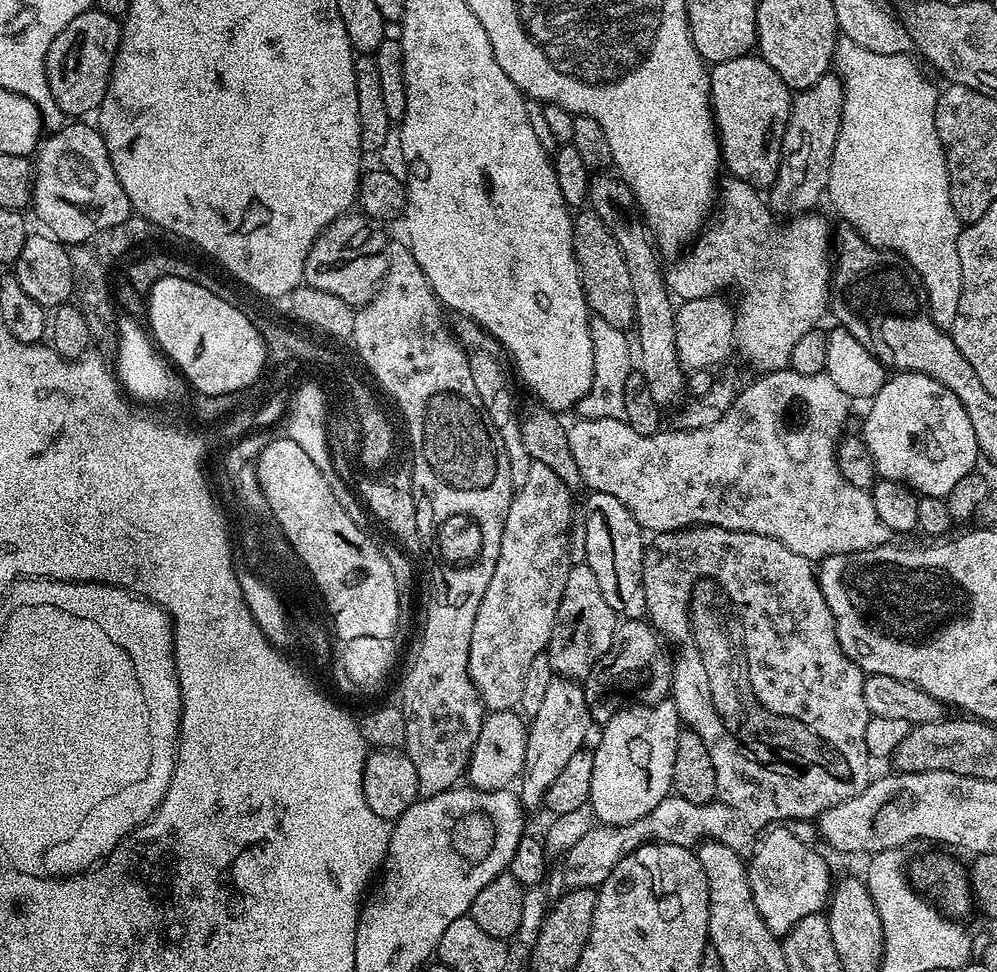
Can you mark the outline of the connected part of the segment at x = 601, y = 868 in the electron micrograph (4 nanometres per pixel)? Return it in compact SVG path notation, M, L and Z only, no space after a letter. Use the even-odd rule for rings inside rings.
M669 794L665 800L658 802L658 806L654 806L654 810L650 810L650 814L638 818L638 822L622 826L597 823L587 831L586 835L562 856L564 880L569 889L599 889L600 884L607 885L611 881L614 866L618 866L622 858L626 858L642 845L653 842L695 849L705 840L717 840L730 846L730 850L734 850L739 856L747 857L754 848L751 835L753 836L753 833L742 814L738 814L738 810L730 806L719 802L695 804L681 796Z

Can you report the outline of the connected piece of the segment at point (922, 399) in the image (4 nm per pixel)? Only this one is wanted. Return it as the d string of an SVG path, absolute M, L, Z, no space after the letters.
M897 371L885 379L882 390L878 390L878 394L872 397L867 408L868 417L864 420L862 435L874 458L877 477L881 480L907 484L920 496L946 498L961 478L966 478L966 474L974 471L976 460L981 459L980 447L974 426L970 426L970 414L966 414L966 406L962 406L956 395L933 376L921 372Z

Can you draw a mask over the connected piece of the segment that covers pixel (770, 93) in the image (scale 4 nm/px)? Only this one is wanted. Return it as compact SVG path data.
M758 54L730 58L721 64L711 65L708 81L712 95L712 116L716 120L716 134L720 137L720 158L733 177L758 190L768 190L775 182L780 164L780 147L783 131L790 116L793 93L778 78L778 74Z

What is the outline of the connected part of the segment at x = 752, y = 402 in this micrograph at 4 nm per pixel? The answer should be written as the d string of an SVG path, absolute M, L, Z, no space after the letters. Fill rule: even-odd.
M786 367L779 368L776 372L765 372L755 377L757 380L753 384L748 384L745 388L739 389L736 401L714 422L714 426L702 426L688 430L675 430L676 432L667 432L661 430L655 432L652 436L638 434L628 423L614 418L576 418L573 424L567 425L568 437L570 438L570 451L574 453L574 462L578 462L578 470L582 474L585 485L593 492L602 494L614 494L626 510L640 524L641 529L647 530L652 534L661 532L677 532L679 528L694 528L697 526L707 526L710 528L725 528L726 530L738 530L739 532L749 532L750 534L762 534L766 538L774 538L782 542L794 554L802 554L807 560L819 562L825 560L828 556L834 554L846 554L847 552L857 552L858 550L870 550L883 544L889 543L893 539L894 533L882 522L878 516L878 510L874 510L874 502L871 495L863 488L850 486L846 478L838 470L836 461L836 445L842 439L842 433L845 431L844 419L848 416L848 404L850 397L842 394L834 382L830 382L827 374L798 374L794 369ZM788 408L800 408L804 411L804 417L800 424L788 424Z

